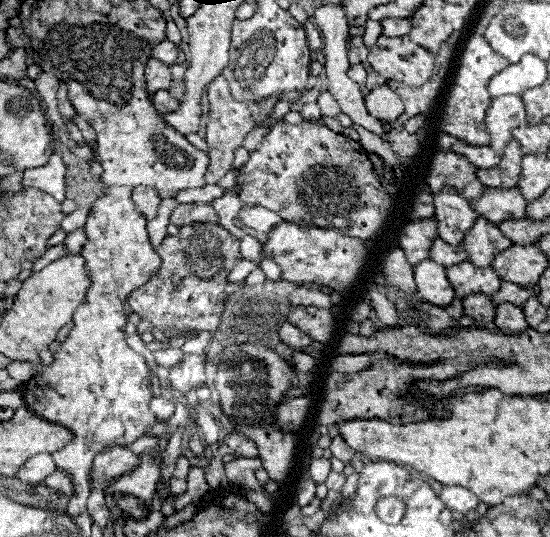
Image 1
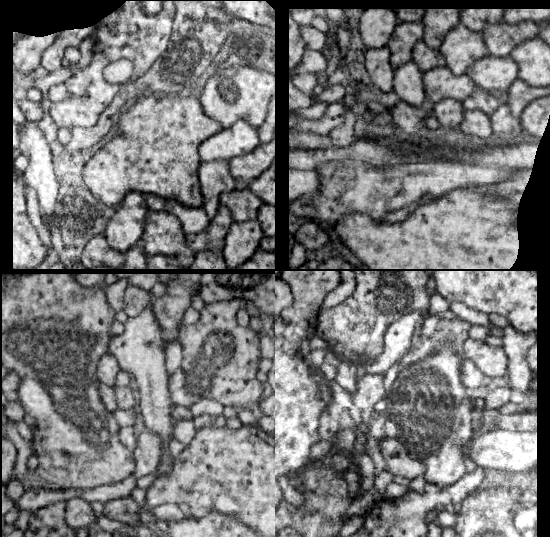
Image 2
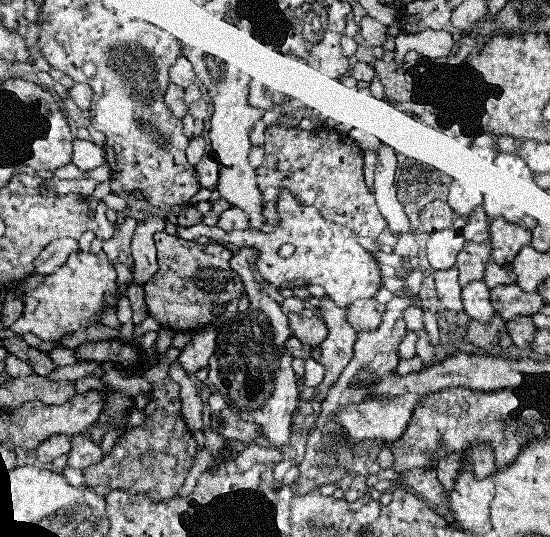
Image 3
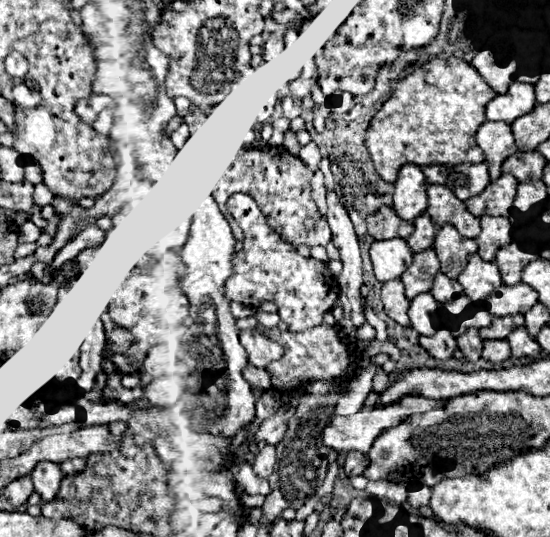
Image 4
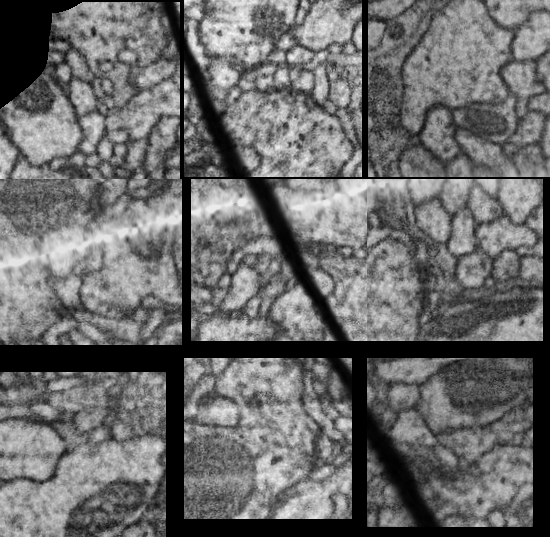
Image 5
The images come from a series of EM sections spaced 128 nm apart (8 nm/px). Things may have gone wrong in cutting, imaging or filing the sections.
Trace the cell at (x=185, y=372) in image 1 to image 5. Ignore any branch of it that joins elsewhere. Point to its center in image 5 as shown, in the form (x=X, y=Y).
(x=246, y=283)

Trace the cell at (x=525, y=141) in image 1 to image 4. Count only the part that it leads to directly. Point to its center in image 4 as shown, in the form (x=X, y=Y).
(x=526, y=166)

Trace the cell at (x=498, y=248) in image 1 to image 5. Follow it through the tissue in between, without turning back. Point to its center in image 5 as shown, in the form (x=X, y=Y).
(x=520, y=194)

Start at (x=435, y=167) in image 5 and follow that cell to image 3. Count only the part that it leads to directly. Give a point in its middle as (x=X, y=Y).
(x=437, y=217)

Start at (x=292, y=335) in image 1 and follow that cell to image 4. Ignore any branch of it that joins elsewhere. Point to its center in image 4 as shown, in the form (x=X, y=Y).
(x=257, y=377)

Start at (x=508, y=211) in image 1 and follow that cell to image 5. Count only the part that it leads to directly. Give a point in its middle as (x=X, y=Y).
(x=531, y=162)

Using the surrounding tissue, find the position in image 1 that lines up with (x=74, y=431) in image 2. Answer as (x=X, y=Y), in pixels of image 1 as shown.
(x=131, y=136)

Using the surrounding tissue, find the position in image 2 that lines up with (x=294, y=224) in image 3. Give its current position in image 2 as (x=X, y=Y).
(x=220, y=516)

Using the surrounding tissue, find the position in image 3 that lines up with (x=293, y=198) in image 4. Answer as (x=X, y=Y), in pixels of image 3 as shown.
(x=343, y=186)

